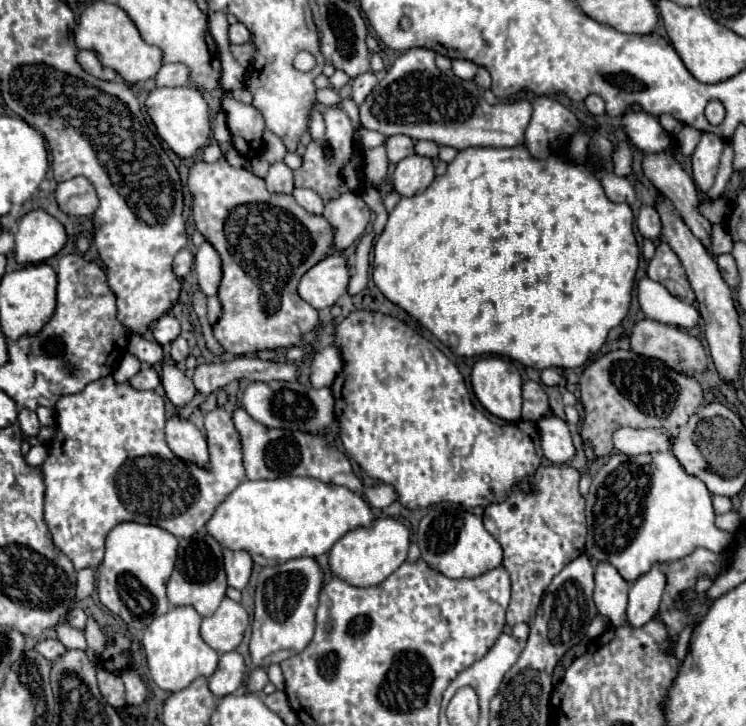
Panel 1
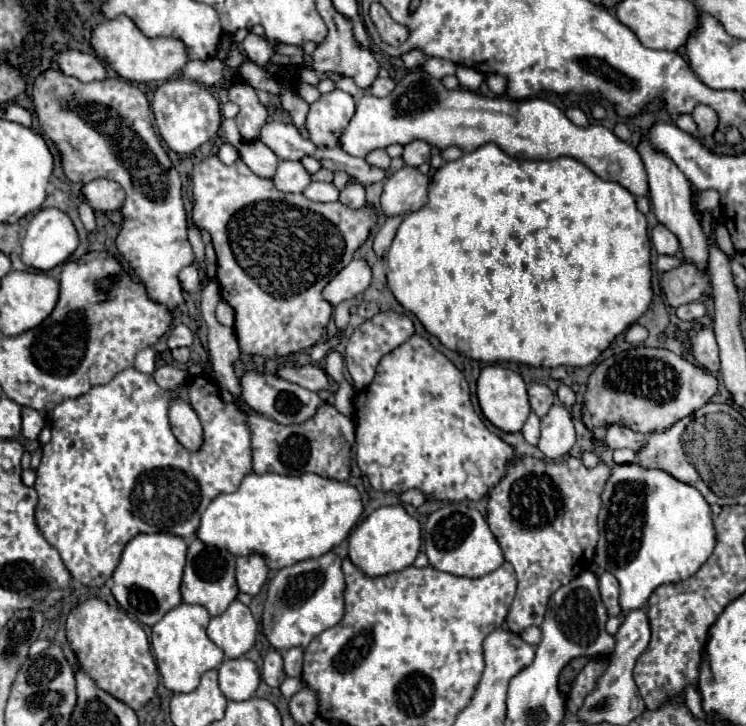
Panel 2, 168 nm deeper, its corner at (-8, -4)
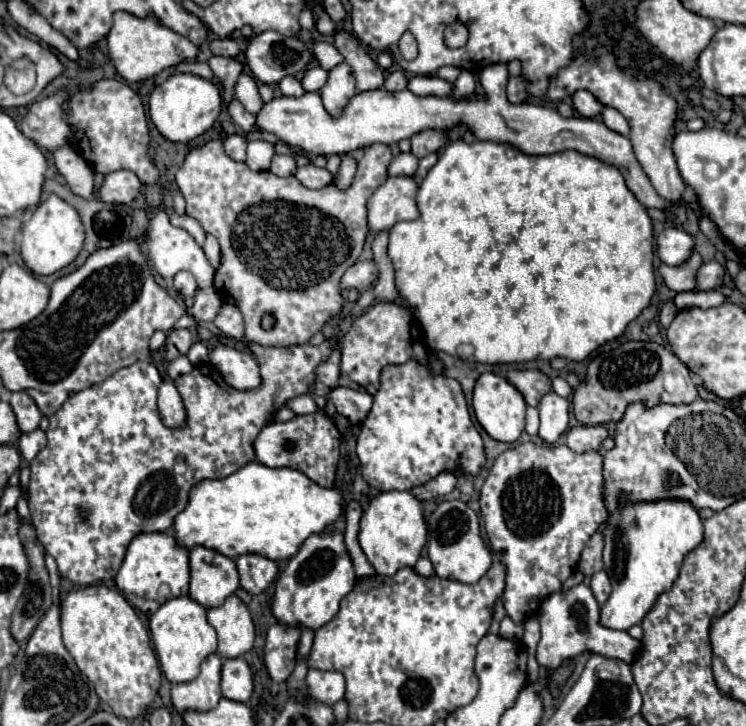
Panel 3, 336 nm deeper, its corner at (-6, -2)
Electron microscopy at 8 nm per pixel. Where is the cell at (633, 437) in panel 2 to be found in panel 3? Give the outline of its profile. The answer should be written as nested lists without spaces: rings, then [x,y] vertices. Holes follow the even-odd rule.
[[[576,426],[576,428],[568,430],[566,444],[574,452],[584,454],[584,452],[598,450],[608,436],[610,436],[610,432],[604,426]]]

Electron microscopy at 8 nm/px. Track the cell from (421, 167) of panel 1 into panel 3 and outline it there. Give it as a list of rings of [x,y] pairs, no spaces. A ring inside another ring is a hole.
[[[390,176],[368,202],[368,226],[374,232],[390,230],[400,220],[420,216],[416,204],[418,184],[410,176]]]

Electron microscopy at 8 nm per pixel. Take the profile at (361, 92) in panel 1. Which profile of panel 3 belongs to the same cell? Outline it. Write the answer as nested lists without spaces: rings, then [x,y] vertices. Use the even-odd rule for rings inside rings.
[[[396,70],[396,72],[388,74],[388,78],[386,78],[386,82],[384,82],[384,88],[390,90],[390,92],[396,92],[396,90],[404,90],[406,84],[408,84],[408,80],[406,80],[404,72]]]

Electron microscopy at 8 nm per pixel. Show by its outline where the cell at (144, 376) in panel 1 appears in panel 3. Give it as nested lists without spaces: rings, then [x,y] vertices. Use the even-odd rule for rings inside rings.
[[[180,356],[180,358],[176,358],[176,360],[172,360],[170,364],[168,364],[168,378],[172,378],[172,380],[176,380],[178,376],[182,376],[182,374],[188,374],[188,372],[192,372],[194,370],[194,366],[190,364],[190,360],[186,358],[186,356]]]

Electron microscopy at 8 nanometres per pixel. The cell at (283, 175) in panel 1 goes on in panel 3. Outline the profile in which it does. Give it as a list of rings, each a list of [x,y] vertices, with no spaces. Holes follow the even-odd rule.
[[[276,154],[272,158],[272,166],[270,166],[270,172],[276,174],[276,176],[294,176],[296,174],[296,160],[288,154]]]

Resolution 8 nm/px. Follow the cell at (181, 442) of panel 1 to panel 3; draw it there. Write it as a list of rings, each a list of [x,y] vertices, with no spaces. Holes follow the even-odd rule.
[[[164,380],[158,388],[158,410],[168,428],[180,428],[186,424],[186,408],[172,380]]]

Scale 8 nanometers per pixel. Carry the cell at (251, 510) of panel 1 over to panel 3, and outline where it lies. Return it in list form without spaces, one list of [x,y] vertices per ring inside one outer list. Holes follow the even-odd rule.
[[[250,462],[238,472],[222,480],[206,480],[194,486],[190,492],[188,508],[174,520],[176,540],[184,548],[206,546],[226,554],[228,558],[238,558],[242,554],[260,554],[274,562],[290,560],[306,538],[312,534],[322,534],[330,524],[342,516],[342,494],[338,488],[324,488],[312,482],[306,474],[294,468],[268,468],[258,462]]]

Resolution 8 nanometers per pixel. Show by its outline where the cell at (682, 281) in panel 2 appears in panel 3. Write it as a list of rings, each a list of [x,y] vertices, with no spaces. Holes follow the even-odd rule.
[[[716,260],[702,262],[702,266],[696,272],[696,288],[698,290],[714,290],[722,286],[724,266],[720,266]]]

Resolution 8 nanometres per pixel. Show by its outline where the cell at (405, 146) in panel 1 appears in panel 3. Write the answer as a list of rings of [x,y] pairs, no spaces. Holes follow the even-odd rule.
[[[424,130],[420,134],[416,134],[414,138],[410,138],[412,142],[412,154],[416,158],[422,158],[424,154],[430,154],[430,152],[436,152],[440,146],[444,146],[444,132],[440,130]]]

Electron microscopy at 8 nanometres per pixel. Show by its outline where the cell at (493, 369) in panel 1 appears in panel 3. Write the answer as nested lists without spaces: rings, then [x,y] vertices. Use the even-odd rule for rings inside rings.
[[[484,372],[476,380],[474,386],[472,406],[478,422],[482,428],[500,442],[516,442],[524,432],[524,414],[526,414],[526,400],[524,396],[504,378],[494,372]]]

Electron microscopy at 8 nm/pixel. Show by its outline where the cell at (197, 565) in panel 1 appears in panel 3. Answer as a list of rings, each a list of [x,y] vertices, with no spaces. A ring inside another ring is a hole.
[[[196,546],[190,550],[190,598],[204,608],[218,608],[238,588],[238,570],[232,558]]]

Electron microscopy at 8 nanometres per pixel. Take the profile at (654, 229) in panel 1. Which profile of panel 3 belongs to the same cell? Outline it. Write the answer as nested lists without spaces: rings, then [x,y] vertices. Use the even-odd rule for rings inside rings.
[[[664,228],[656,238],[656,250],[662,262],[676,266],[692,252],[692,238],[680,228]]]

